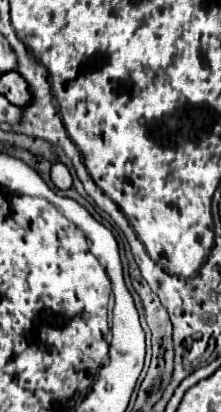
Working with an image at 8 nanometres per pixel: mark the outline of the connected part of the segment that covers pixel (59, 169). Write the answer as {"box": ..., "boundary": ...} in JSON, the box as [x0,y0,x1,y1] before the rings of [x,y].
{"box":[51,162,71,190],"boundary":[[[55,162],[51,166],[51,180],[61,190],[71,188],[71,174],[69,174],[69,170],[67,170],[67,166],[63,162]]]}

